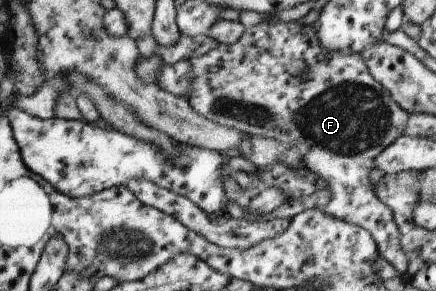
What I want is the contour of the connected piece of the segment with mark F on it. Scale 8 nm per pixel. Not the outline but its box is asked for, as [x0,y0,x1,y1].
[185,20,409,275]

